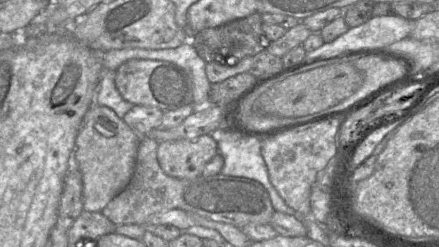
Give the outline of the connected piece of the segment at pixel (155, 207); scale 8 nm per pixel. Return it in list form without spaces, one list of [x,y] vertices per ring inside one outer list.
[[[147,136],[141,137],[134,173],[129,184],[101,211],[116,226],[144,225],[147,218],[163,210],[182,209],[213,221],[242,228],[249,223],[268,224],[275,212],[269,194],[256,180],[218,173],[200,175],[192,179],[179,179],[167,175],[159,165],[159,143]]]

